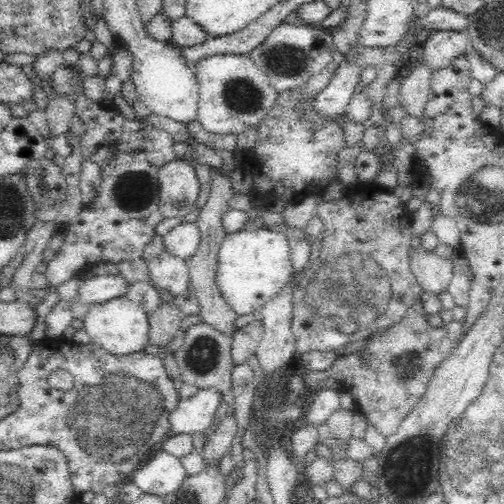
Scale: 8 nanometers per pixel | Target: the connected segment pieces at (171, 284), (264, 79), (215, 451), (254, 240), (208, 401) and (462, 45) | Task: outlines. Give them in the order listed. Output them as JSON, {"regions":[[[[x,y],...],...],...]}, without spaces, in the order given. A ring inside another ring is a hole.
{"regions":[[[[169,252],[147,261],[149,282],[154,288],[164,288],[175,299],[184,299],[189,285],[189,268],[185,260]]],[[[218,53],[202,57],[194,67],[200,99],[197,121],[207,132],[238,135],[260,124],[276,103],[277,94],[270,79],[249,55]]],[[[227,414],[216,425],[216,430],[203,445],[201,453],[205,466],[220,462],[222,456],[229,452],[232,441],[237,433],[237,422],[234,414]]],[[[242,228],[228,233],[220,246],[216,282],[230,308],[242,316],[259,312],[289,281],[292,272],[290,248],[285,235],[266,228]]],[[[213,388],[198,389],[198,392],[191,398],[181,399],[176,410],[172,410],[170,414],[170,429],[175,433],[196,434],[204,432],[212,426],[212,420],[216,418],[216,410],[220,407],[223,400],[223,393]]],[[[436,30],[424,41],[423,63],[432,70],[442,70],[452,64],[455,57],[464,55],[469,45],[466,33],[458,30]]]]}

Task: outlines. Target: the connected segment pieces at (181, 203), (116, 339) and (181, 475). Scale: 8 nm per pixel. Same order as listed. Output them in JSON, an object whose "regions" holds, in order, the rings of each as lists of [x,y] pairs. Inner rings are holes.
{"regions":[[[[174,159],[164,164],[157,173],[159,179],[159,208],[163,218],[184,218],[186,214],[195,209],[194,202],[200,192],[200,182],[196,176],[195,166],[184,159]]],[[[127,295],[90,305],[79,312],[83,320],[83,328],[89,334],[91,342],[99,344],[112,354],[126,355],[140,352],[149,344],[150,325],[146,311],[133,303]]],[[[157,449],[132,472],[130,481],[140,487],[142,493],[162,496],[178,490],[187,477],[178,457]]]]}

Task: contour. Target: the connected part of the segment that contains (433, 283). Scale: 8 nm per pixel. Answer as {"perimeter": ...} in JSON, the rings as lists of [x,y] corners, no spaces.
{"perimeter":[[[421,247],[417,250],[410,249],[408,257],[411,274],[418,280],[422,292],[440,294],[447,290],[454,274],[450,259],[437,256]]]}

